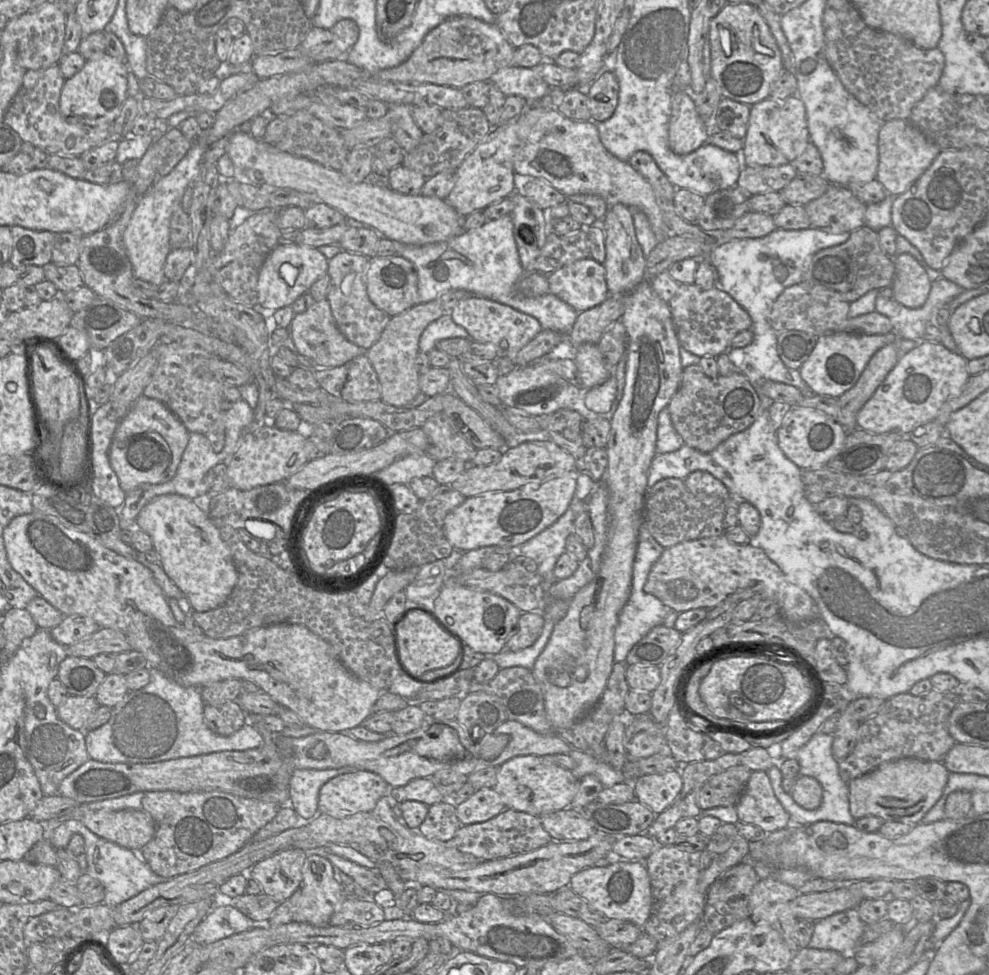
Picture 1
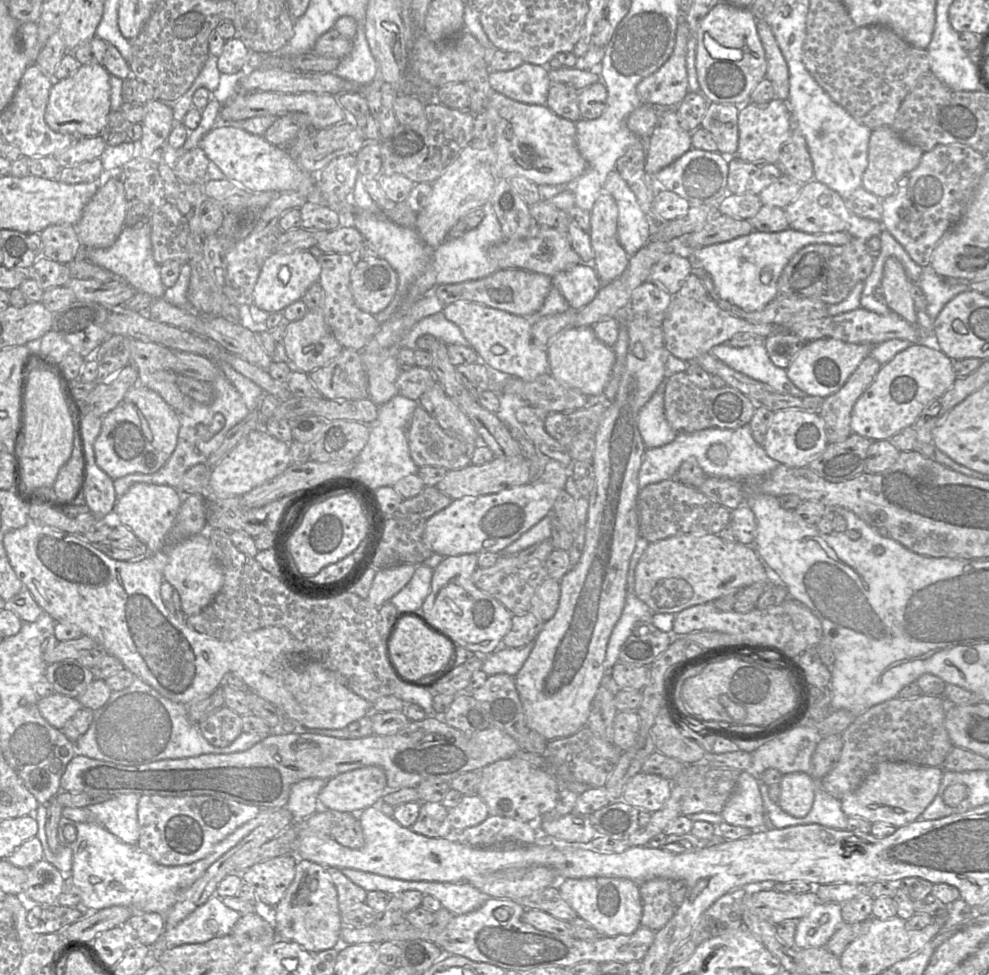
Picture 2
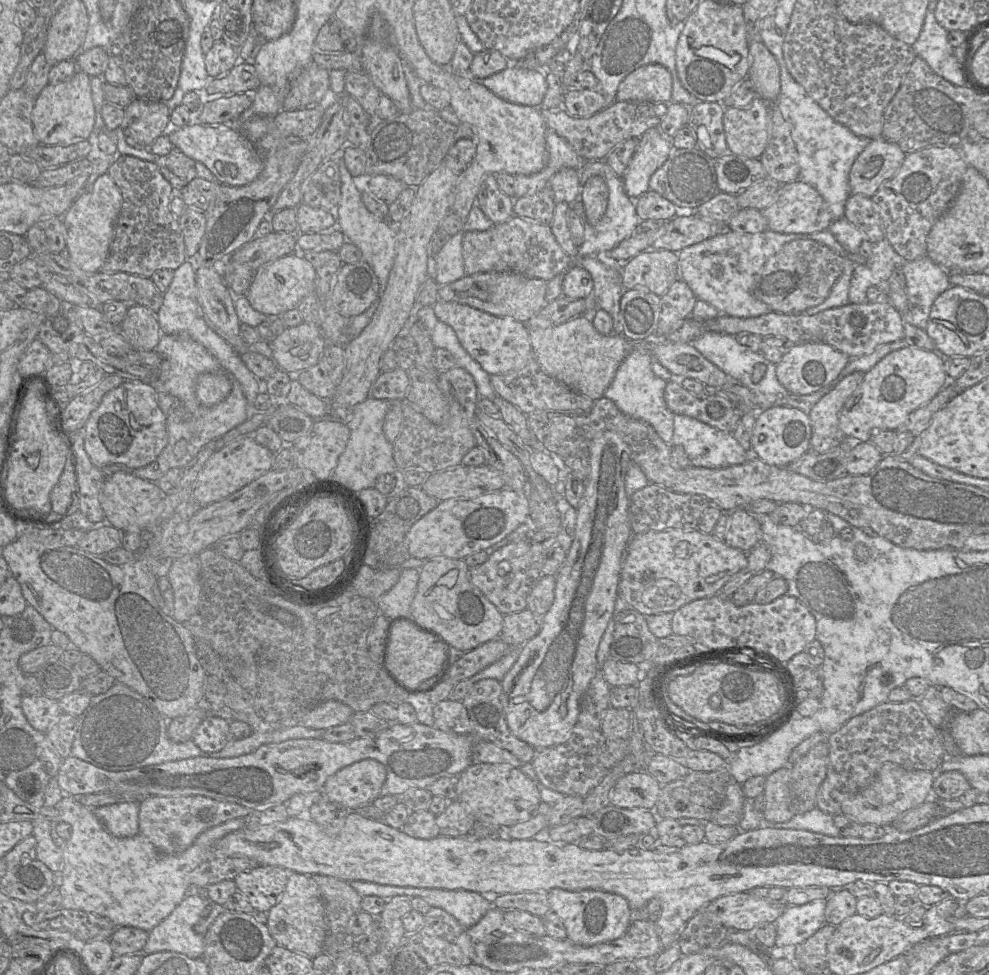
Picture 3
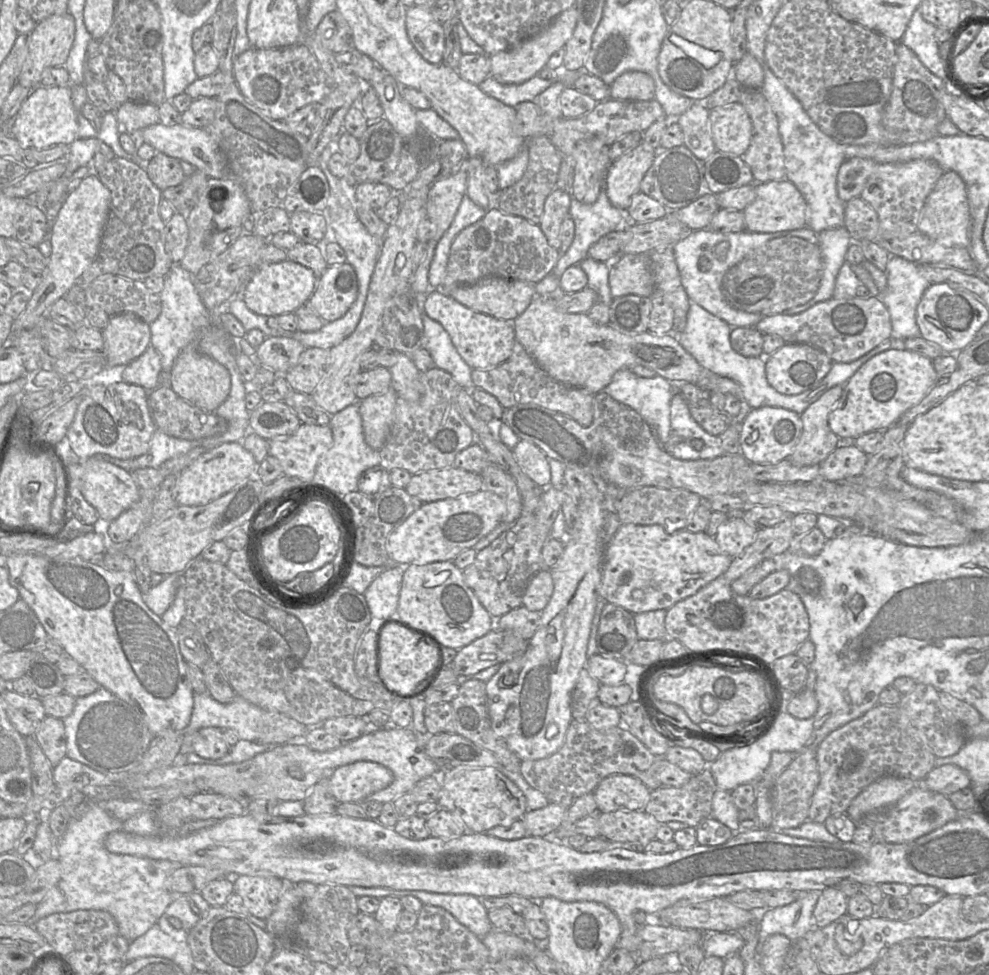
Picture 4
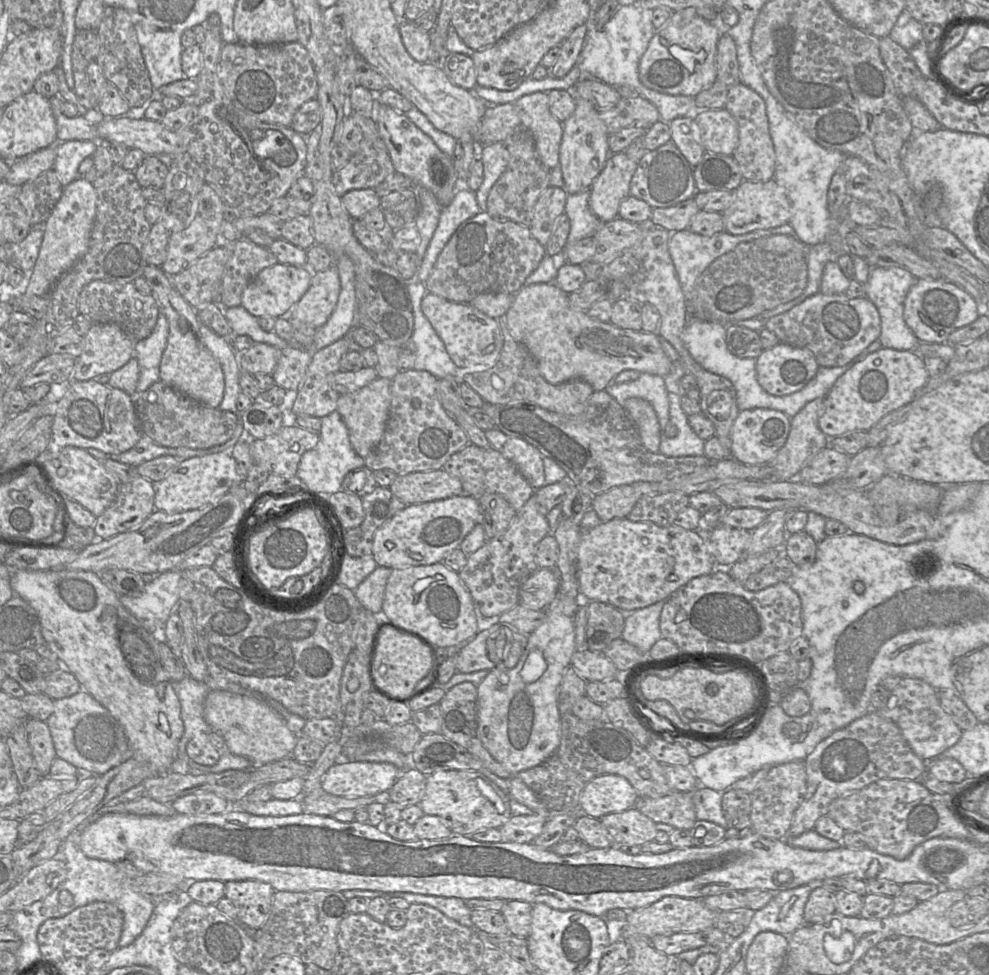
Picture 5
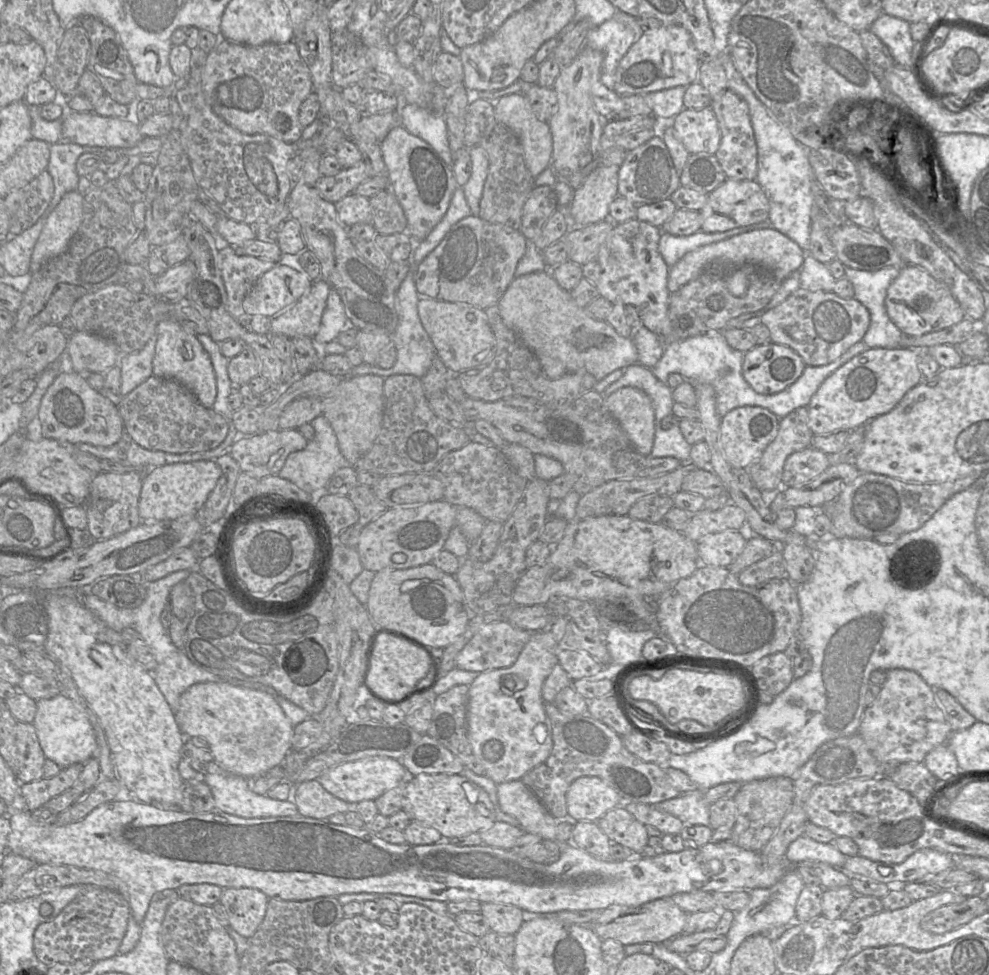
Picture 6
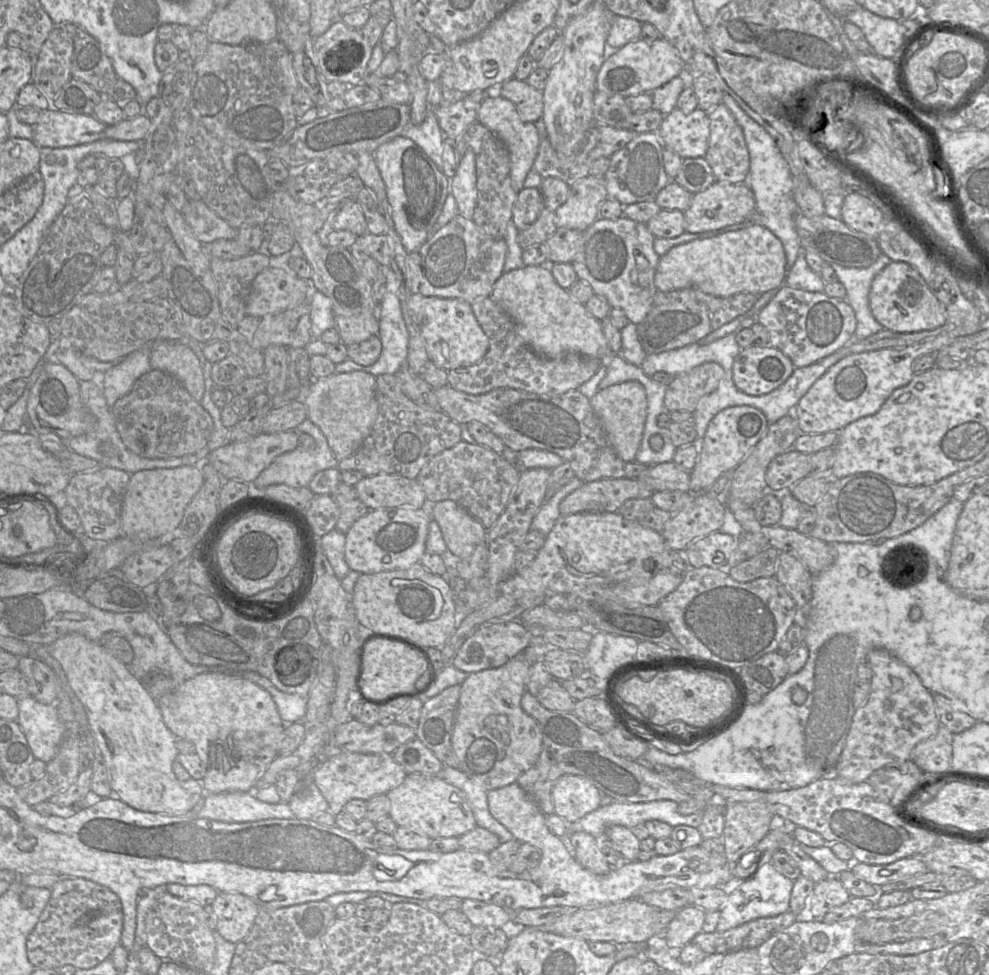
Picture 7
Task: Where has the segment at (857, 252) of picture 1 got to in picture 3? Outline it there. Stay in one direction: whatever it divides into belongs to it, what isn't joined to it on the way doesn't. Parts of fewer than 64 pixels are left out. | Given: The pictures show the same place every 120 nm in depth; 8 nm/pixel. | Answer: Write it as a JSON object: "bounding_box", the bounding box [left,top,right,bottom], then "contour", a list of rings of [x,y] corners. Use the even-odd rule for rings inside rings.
{"bounding_box":[753,240,855,314],"contour":[[[793,240],[765,263],[758,275],[753,296],[781,314],[800,314],[823,303],[847,265],[855,265],[849,257],[841,256],[814,240]]]}

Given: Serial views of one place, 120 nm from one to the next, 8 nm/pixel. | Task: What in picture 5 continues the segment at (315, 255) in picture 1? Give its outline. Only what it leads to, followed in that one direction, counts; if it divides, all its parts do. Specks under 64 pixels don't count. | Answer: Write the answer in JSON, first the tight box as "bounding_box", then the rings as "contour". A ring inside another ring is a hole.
{"bounding_box":[241,262,312,318],"contour":[[[278,262],[259,272],[244,289],[241,305],[257,318],[264,316],[280,318],[281,316],[286,316],[307,292],[312,274],[308,267]]]}

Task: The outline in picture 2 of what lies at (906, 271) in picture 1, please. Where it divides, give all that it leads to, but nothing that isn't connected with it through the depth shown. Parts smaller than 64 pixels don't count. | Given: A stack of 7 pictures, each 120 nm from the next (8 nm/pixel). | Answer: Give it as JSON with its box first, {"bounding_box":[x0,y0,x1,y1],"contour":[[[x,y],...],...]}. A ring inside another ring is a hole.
{"bounding_box":[880,257,918,327],"contour":[[[895,257],[888,258],[880,286],[884,292],[885,304],[906,322],[918,327],[911,292],[913,284],[900,261]]]}

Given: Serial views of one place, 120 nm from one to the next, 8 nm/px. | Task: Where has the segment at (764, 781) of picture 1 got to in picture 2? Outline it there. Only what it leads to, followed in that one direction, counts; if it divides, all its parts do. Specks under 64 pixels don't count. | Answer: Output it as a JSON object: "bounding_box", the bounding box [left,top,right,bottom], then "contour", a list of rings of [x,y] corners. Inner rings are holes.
{"bounding_box":[721,771,766,831],"contour":[[[742,771],[733,794],[724,806],[721,816],[733,826],[747,827],[753,831],[763,829],[766,814],[759,788],[759,780]]]}

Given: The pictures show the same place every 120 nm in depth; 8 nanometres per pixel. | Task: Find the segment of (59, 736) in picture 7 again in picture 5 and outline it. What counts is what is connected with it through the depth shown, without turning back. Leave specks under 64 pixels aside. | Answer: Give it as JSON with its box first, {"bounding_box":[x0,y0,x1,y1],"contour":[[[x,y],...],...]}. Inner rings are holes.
{"bounding_box":[45,690,133,776],"contour":[[[84,690],[67,698],[55,699],[53,712],[45,722],[52,736],[56,757],[69,762],[82,774],[101,776],[133,756],[122,726]]]}

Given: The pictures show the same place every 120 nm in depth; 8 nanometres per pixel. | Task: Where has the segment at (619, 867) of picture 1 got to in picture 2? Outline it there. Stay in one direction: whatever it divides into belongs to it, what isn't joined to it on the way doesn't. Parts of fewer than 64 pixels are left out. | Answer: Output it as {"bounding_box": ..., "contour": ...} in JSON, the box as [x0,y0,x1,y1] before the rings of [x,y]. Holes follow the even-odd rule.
{"bounding_box":[556,877,641,937],"contour":[[[590,877],[561,879],[556,887],[563,900],[603,937],[633,933],[641,924],[640,886],[626,878]]]}

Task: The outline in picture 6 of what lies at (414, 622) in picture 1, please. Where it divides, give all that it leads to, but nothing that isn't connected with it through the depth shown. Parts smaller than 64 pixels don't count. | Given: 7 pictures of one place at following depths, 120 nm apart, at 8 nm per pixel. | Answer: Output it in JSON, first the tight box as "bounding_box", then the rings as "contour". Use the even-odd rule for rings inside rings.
{"bounding_box":[364,634,429,699],"contour":[[[380,634],[374,642],[369,657],[364,684],[374,695],[382,699],[399,698],[411,690],[429,667],[427,653],[417,646],[390,634]]]}

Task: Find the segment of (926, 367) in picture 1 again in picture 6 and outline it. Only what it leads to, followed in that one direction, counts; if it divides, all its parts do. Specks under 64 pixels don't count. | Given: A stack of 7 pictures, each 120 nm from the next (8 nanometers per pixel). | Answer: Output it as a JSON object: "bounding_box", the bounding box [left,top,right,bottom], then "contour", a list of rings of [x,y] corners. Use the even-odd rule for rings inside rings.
{"bounding_box":[808,348,926,435],"contour":[[[869,348],[845,363],[821,384],[811,398],[808,410],[808,426],[813,435],[831,434],[839,431],[853,431],[865,427],[877,416],[890,412],[913,387],[924,378],[918,368],[920,352],[926,351],[912,348]]]}

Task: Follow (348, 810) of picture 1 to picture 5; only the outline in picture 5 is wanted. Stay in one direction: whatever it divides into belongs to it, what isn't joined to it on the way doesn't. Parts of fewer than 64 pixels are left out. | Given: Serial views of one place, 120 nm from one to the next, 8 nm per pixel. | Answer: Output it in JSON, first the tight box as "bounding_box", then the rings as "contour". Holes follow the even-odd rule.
{"bounding_box":[322,761,400,798],"contour":[[[338,761],[324,774],[322,789],[335,796],[358,798],[386,793],[400,771],[388,762]]]}

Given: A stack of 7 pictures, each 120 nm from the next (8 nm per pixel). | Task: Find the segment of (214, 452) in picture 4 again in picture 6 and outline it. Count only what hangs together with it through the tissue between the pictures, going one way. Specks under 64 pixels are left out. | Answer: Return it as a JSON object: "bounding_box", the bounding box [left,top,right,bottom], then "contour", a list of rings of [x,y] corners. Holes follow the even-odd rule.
{"bounding_box":[138,460,221,521],"contour":[[[200,460],[167,464],[143,473],[138,510],[142,521],[172,520],[196,514],[204,505],[221,476],[214,460]]]}

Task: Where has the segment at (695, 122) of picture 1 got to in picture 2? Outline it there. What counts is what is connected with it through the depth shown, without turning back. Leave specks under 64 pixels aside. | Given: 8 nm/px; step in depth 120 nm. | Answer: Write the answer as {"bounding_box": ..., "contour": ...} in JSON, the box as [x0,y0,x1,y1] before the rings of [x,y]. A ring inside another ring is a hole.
{"bounding_box":[645,108,691,176],"contour":[[[676,108],[668,109],[645,141],[645,171],[654,176],[691,148],[691,132],[680,126]]]}

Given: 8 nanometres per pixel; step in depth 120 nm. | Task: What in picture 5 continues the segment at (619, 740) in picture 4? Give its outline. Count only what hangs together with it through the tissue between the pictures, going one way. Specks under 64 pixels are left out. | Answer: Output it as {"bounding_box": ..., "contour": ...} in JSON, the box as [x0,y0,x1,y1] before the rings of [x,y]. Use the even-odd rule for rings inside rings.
{"bounding_box":[518,713,673,813],"contour":[[[572,713],[561,715],[561,741],[558,749],[541,764],[519,772],[518,776],[552,813],[577,812],[579,797],[585,785],[602,774],[617,774],[625,777],[639,796],[659,798],[673,790],[664,774],[664,765],[657,761],[635,738],[622,728],[607,720],[582,721]]]}

